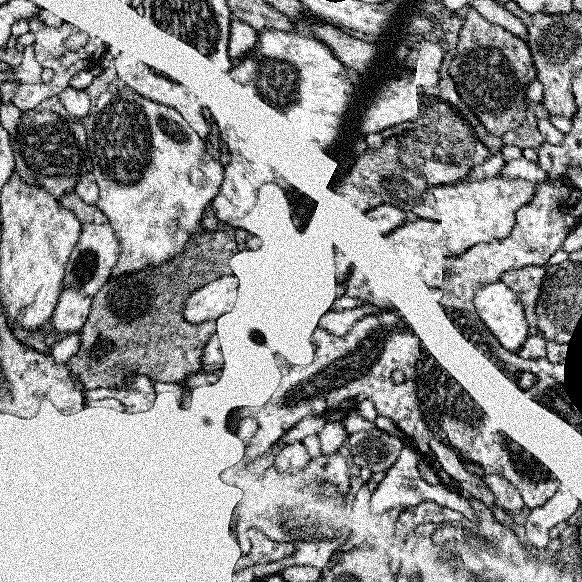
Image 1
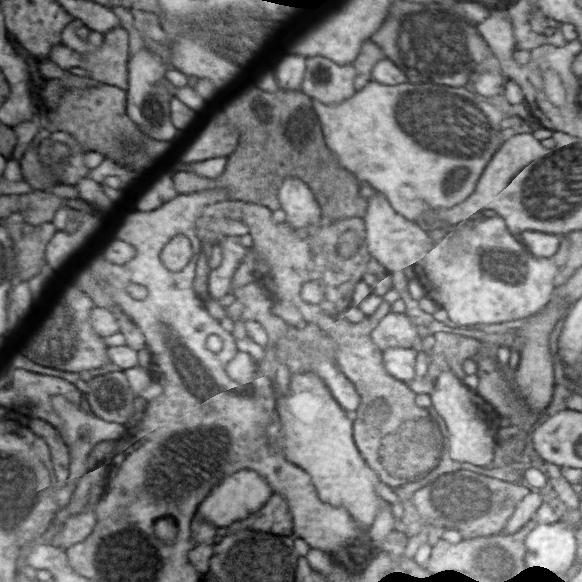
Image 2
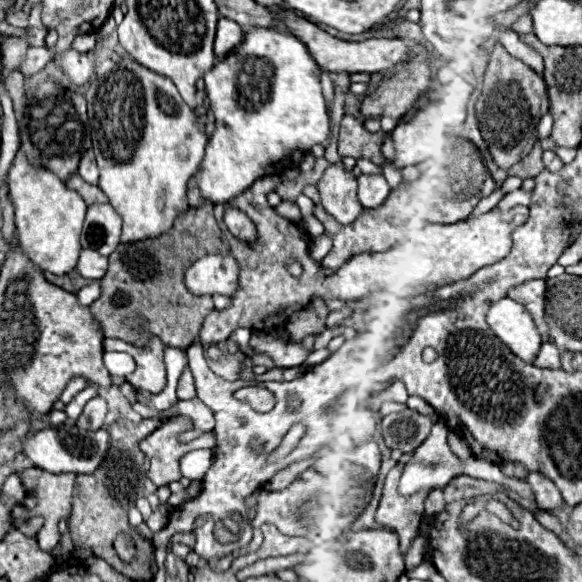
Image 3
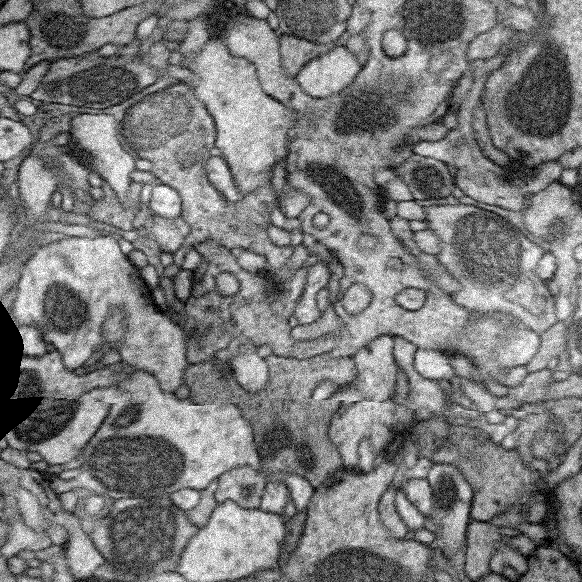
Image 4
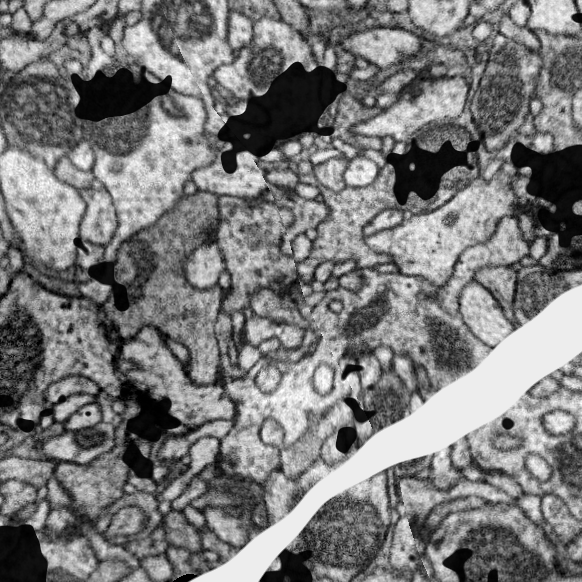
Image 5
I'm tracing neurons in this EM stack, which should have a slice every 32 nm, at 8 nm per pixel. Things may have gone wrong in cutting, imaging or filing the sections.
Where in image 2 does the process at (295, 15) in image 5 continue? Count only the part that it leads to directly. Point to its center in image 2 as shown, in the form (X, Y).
(577, 285)

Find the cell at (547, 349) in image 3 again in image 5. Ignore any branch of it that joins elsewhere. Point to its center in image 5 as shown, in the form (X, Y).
(548, 385)

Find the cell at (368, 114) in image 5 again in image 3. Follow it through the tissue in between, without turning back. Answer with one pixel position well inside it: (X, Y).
(355, 143)

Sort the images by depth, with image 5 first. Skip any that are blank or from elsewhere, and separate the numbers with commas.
5, 4, 2, 1, 3

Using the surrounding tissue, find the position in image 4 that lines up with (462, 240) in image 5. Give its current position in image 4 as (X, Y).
(252, 90)

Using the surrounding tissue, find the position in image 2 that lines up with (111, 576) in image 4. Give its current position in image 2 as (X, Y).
(468, 7)

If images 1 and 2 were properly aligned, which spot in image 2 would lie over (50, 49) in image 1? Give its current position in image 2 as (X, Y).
(549, 62)

